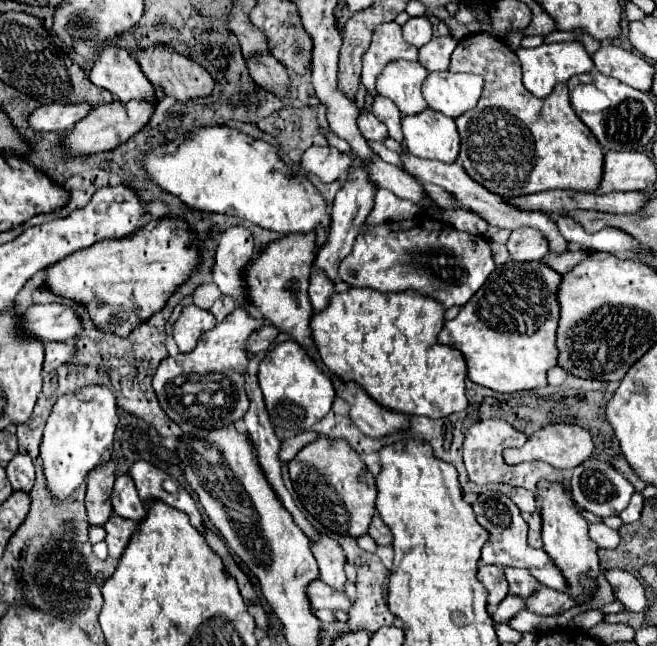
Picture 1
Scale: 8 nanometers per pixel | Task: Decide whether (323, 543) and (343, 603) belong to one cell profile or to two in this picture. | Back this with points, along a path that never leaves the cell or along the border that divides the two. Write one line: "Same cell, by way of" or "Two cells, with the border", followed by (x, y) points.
Two cells, with the border (320, 579), (325, 584), (331, 586), (331, 588), (334, 588), (336, 591), (344, 591)

